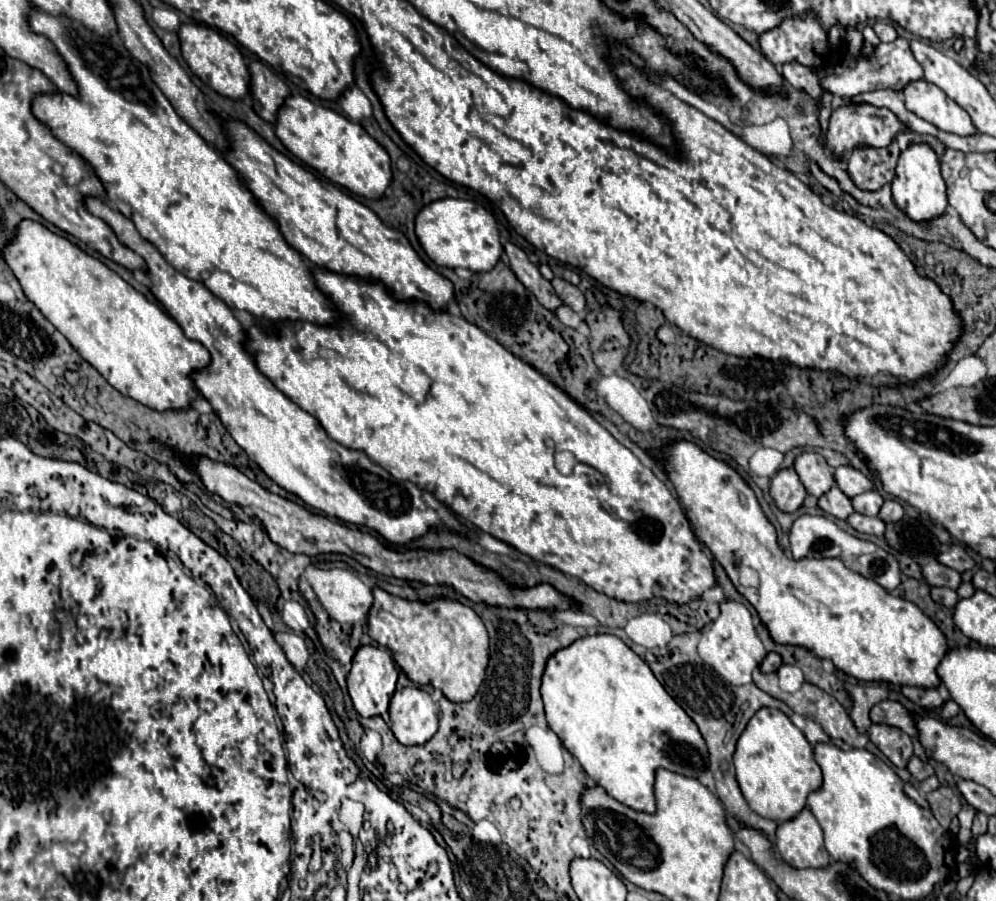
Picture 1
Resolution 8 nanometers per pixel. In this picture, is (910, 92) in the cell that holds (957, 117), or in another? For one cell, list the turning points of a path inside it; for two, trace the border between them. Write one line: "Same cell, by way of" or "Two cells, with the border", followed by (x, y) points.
Same cell, by way of (948, 121), (941, 105)

